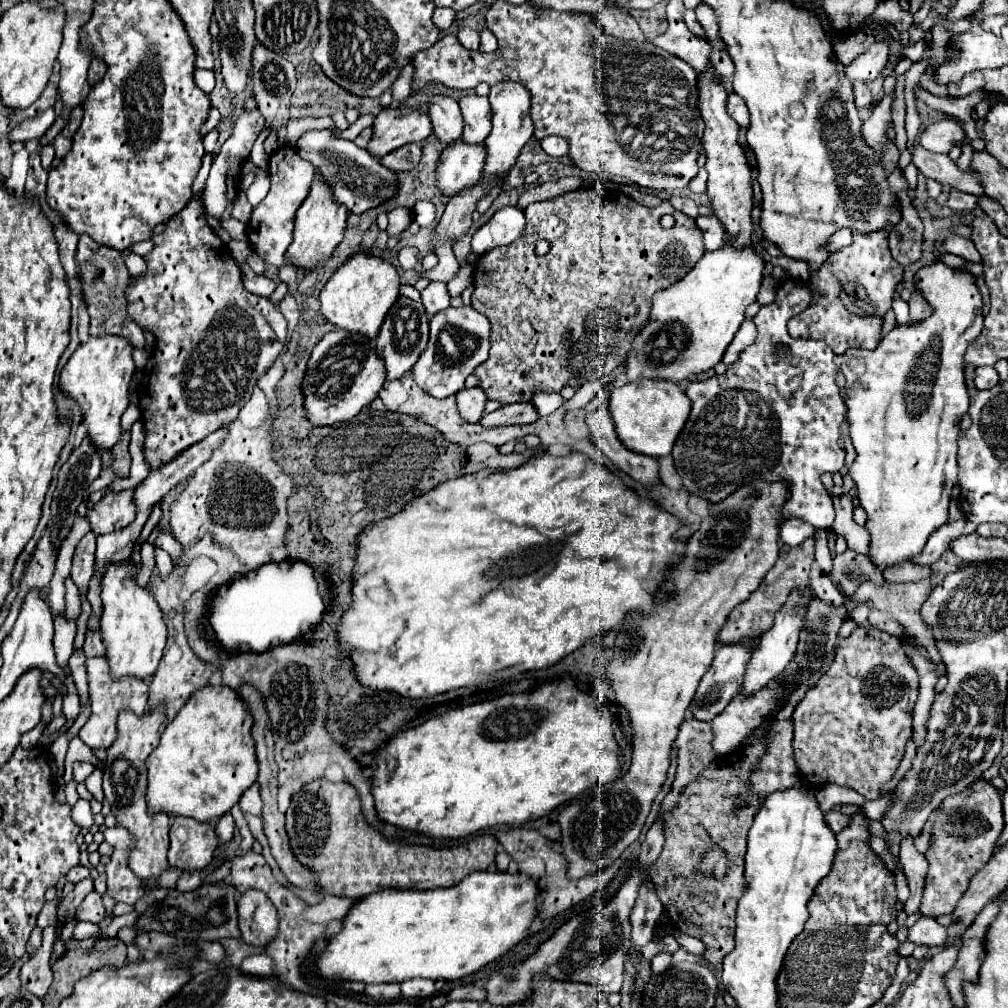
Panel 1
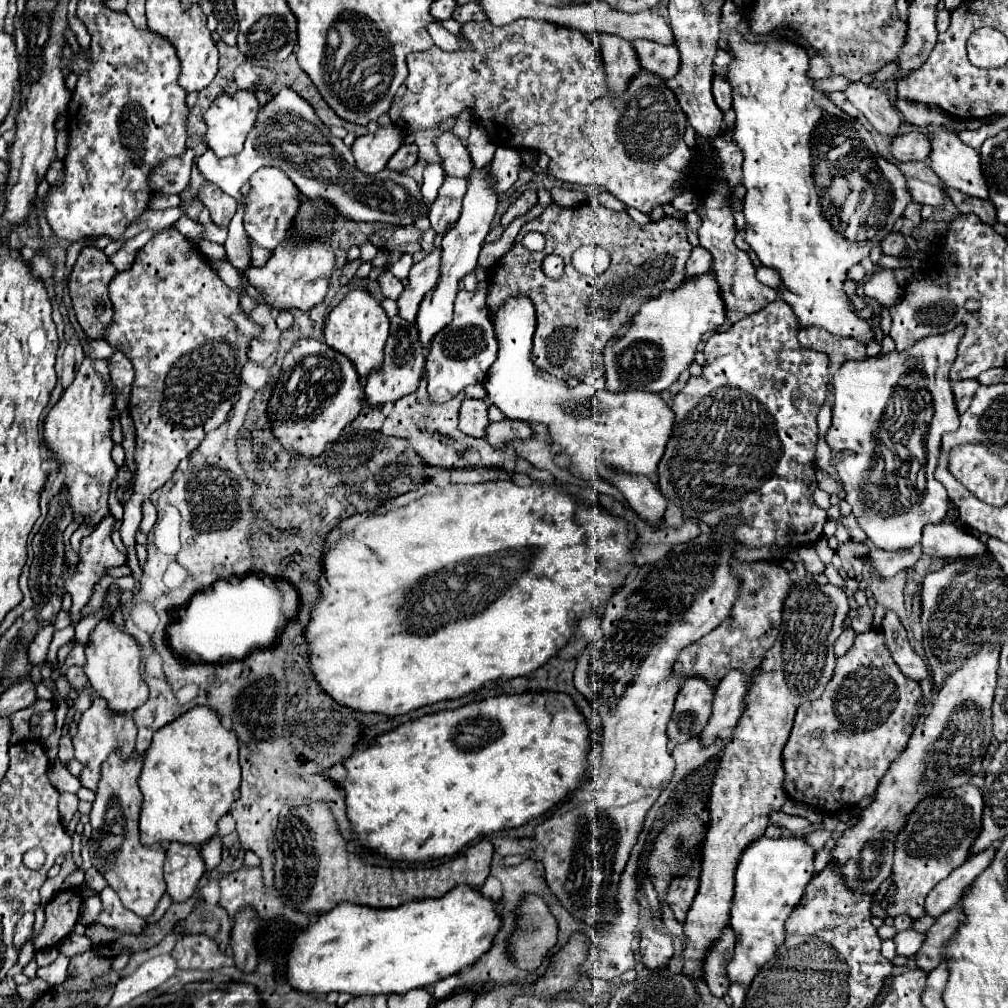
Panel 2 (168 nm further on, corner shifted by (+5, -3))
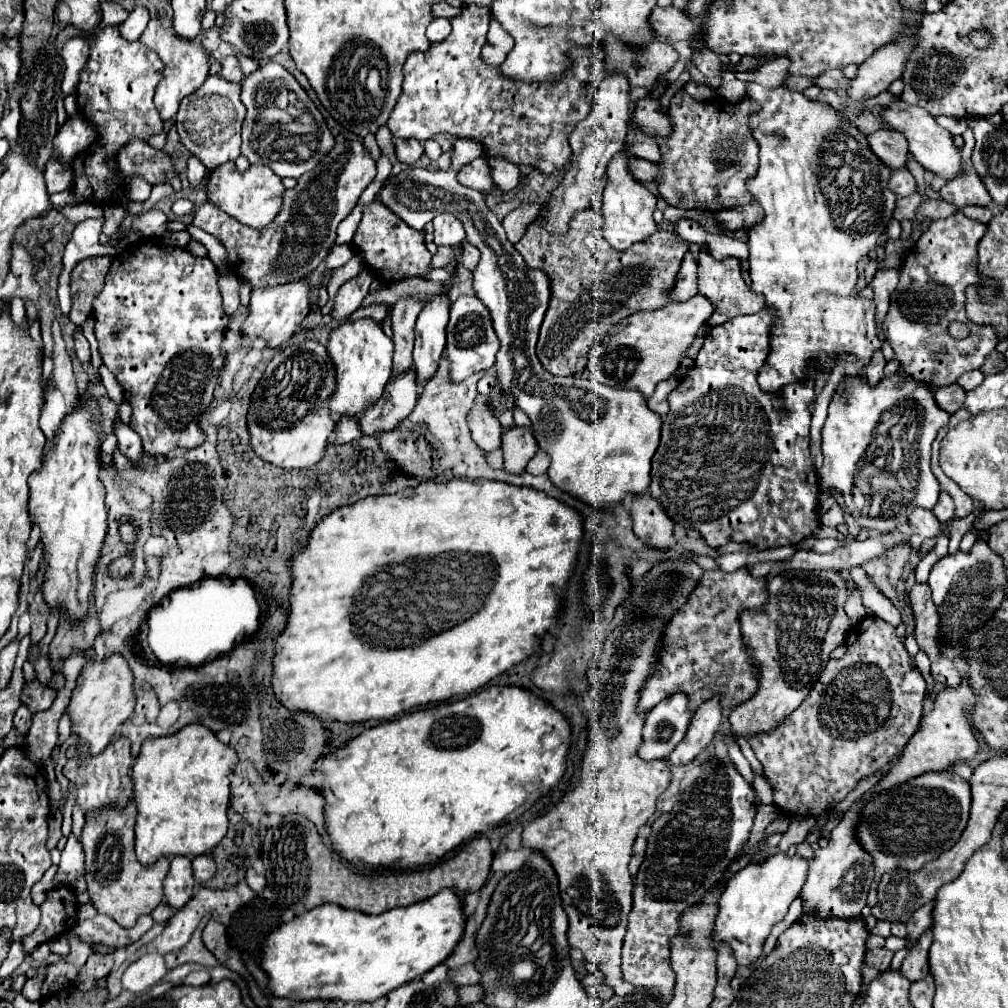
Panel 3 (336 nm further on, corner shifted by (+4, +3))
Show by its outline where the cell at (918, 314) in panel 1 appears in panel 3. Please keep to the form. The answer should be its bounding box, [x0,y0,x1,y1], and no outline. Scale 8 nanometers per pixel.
[884,211,1000,389]

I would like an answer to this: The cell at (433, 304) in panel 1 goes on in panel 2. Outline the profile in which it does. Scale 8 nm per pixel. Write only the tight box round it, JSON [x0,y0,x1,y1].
[417,171,497,349]

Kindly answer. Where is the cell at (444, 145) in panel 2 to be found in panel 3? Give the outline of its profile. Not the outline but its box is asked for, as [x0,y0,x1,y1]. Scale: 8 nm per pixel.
[458,159,494,191]

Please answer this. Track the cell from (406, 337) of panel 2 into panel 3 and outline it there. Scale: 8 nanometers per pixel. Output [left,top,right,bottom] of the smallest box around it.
[360,367,416,435]

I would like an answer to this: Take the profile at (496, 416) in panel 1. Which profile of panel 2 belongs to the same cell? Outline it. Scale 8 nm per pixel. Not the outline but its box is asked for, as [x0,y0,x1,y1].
[487,419,531,449]

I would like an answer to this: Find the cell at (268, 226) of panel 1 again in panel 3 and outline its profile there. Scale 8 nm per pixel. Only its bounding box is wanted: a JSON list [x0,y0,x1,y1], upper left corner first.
[208,161,286,229]

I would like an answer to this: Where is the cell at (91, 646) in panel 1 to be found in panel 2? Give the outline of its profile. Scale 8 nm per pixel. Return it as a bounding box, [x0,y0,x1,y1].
[65,667,87,693]

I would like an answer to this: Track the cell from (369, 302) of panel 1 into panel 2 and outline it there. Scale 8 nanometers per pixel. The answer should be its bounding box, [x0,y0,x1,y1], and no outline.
[325,289,389,379]

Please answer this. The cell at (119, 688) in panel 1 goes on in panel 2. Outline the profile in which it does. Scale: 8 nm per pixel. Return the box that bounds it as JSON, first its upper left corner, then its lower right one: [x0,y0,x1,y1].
[73,691,137,791]

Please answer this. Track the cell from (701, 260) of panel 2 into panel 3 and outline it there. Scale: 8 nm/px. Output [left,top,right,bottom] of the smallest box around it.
[668,253,698,301]

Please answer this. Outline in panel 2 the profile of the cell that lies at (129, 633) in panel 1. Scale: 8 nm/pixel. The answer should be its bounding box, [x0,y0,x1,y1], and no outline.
[83,621,149,715]

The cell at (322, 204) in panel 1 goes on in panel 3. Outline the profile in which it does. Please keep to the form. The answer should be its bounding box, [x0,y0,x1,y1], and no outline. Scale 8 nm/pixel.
[240,277,312,347]

